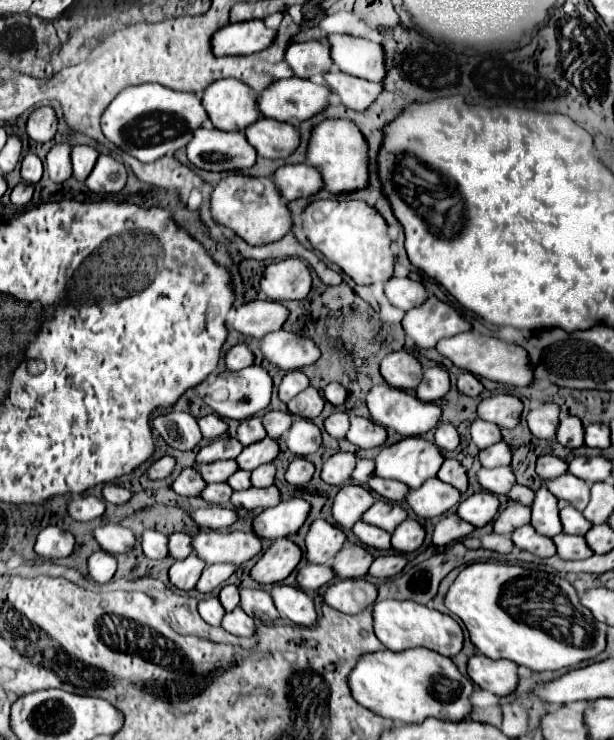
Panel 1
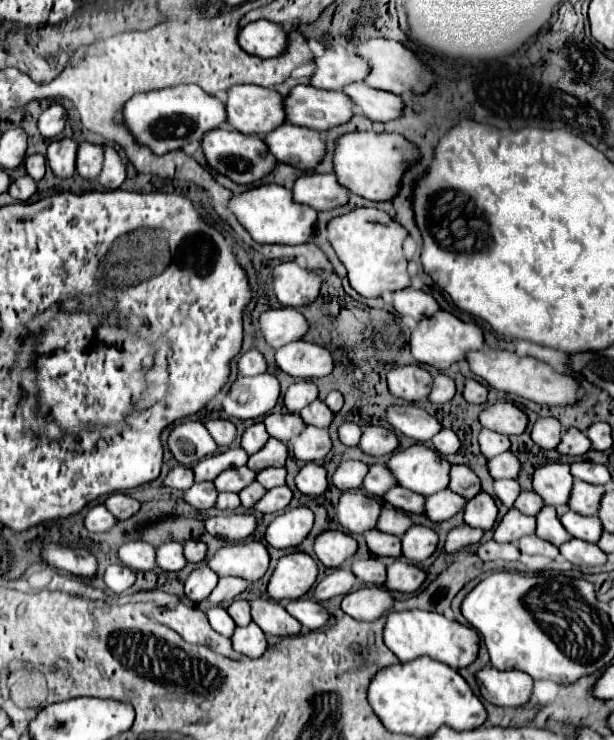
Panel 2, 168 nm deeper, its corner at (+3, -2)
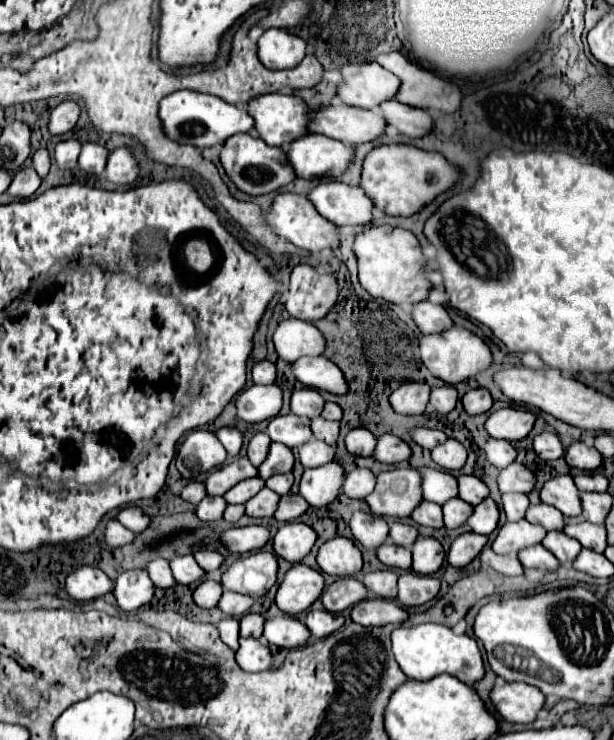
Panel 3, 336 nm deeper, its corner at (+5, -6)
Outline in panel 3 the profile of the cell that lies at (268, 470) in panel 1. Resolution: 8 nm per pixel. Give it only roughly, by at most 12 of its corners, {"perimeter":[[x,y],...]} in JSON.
{"perimeter":[[293,473],[273,475],[265,481],[271,491],[283,495],[293,485]]}

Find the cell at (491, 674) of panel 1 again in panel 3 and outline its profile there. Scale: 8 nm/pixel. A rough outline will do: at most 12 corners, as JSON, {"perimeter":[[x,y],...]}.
{"perimeter":[[495,683],[491,703],[505,721],[531,723],[545,695],[527,683]]}

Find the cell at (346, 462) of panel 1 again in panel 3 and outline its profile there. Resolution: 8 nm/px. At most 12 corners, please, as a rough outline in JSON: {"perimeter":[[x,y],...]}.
{"perimeter":[[357,467],[347,473],[341,491],[365,499],[375,487],[375,475]]}

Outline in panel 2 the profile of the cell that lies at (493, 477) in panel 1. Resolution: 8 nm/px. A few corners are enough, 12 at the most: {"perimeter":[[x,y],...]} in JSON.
{"perimeter":[[515,479],[495,481],[495,495],[513,507],[521,487]]}

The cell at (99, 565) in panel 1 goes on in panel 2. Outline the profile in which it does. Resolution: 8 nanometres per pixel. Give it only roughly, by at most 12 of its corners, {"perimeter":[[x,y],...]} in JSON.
{"perimeter":[[109,565],[105,583],[113,593],[133,587],[137,573],[125,565]]}

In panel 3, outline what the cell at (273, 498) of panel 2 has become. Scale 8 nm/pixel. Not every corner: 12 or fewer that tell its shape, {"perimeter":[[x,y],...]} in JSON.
{"perimeter":[[281,495],[275,519],[293,521],[309,507],[303,497]]}

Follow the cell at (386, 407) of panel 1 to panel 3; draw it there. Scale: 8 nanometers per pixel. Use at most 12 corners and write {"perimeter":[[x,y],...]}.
{"perimeter":[[415,427],[411,437],[423,449],[433,449],[447,435],[429,427]]}

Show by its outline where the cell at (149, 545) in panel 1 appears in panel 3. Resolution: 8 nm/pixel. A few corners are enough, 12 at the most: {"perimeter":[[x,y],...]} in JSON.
{"perimeter":[[193,555],[169,561],[177,583],[193,583],[203,575]]}

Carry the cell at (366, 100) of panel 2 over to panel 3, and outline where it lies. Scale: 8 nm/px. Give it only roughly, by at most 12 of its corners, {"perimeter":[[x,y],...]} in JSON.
{"perimeter":[[383,101],[387,125],[407,137],[423,137],[433,127],[429,111]]}

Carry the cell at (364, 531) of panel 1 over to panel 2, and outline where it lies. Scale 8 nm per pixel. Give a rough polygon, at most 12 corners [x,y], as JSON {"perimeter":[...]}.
{"perimeter":[[379,529],[365,533],[371,553],[401,557],[401,539]]}

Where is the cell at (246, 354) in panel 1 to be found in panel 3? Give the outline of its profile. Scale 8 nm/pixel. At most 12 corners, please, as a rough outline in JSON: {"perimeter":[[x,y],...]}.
{"perimeter":[[257,361],[251,369],[253,383],[275,381],[275,365]]}

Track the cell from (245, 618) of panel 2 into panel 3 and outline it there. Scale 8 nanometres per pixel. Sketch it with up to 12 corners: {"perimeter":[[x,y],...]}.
{"perimeter":[[259,613],[241,617],[243,637],[261,637],[263,617]]}

